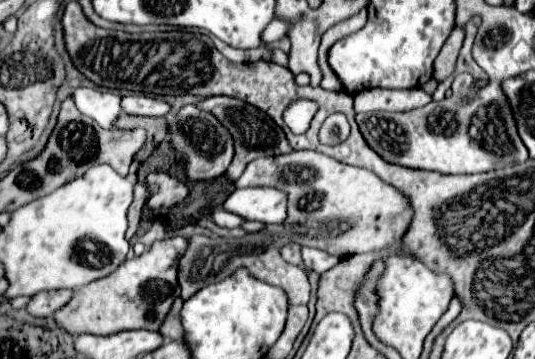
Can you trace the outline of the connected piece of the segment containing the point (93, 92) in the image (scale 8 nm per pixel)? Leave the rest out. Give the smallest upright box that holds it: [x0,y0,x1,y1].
[73,87,121,129]

